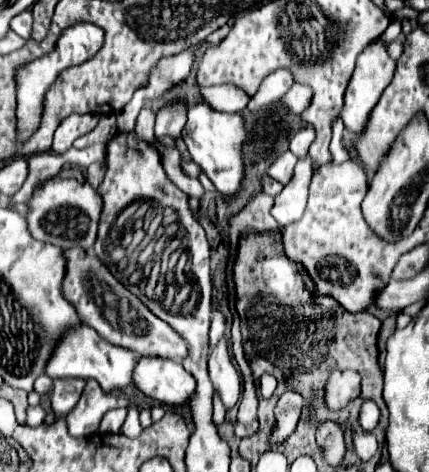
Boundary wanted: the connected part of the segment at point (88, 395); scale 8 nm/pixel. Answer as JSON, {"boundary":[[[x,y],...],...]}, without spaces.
{"boundary":[[[88,380],[80,402],[66,416],[68,432],[72,436],[96,434],[98,426],[100,426],[100,420],[108,410],[128,405],[124,398],[116,398],[114,394],[104,394],[104,390],[98,386],[98,382]]]}

